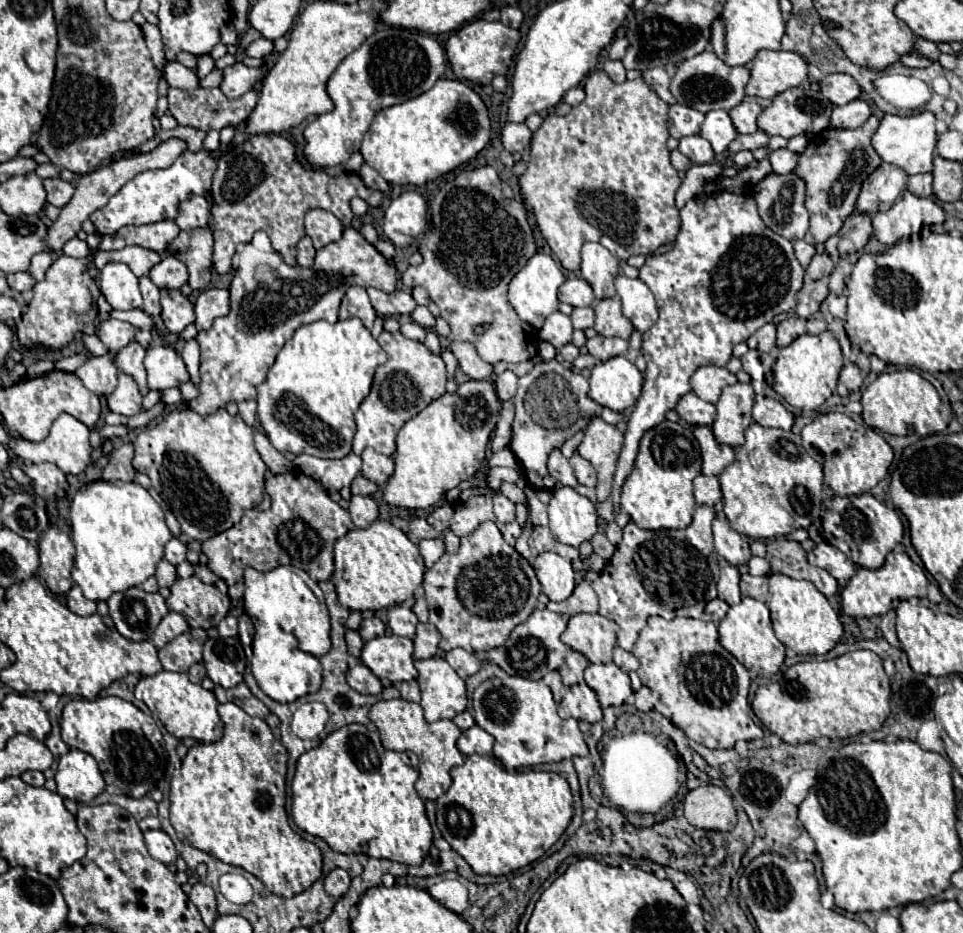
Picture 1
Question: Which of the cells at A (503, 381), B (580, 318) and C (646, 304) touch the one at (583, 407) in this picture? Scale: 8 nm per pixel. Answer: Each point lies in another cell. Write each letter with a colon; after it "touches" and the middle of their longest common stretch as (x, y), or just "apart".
A: touches (516, 390)
B: apart
C: apart

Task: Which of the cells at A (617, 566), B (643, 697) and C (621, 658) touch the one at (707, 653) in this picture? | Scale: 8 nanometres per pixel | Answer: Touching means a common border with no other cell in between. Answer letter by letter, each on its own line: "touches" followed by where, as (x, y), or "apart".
A: touches (638, 634)
B: touches (650, 688)
C: touches (636, 659)

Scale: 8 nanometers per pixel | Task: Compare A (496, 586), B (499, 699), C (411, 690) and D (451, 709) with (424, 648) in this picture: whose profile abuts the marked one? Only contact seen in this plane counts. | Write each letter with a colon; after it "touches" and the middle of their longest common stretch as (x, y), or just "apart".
A: touches (438, 631)
B: apart
C: apart
D: touches (426, 658)

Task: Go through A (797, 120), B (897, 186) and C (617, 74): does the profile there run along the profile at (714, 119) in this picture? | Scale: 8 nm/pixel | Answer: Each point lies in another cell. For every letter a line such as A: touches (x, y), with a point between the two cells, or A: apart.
A: apart
B: apart
C: apart

